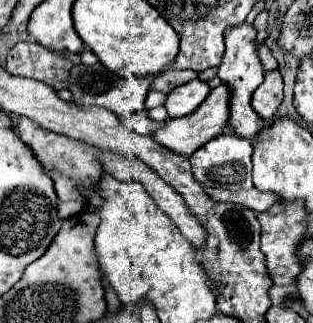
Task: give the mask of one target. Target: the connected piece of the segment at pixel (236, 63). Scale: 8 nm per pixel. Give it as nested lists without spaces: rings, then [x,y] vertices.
[[[240,24],[226,30],[226,52],[222,58],[222,64],[218,68],[218,78],[230,88],[230,120],[228,126],[232,128],[232,134],[254,140],[258,132],[264,130],[264,120],[254,114],[250,106],[252,92],[262,84],[264,70],[256,54],[256,30],[250,24]]]

